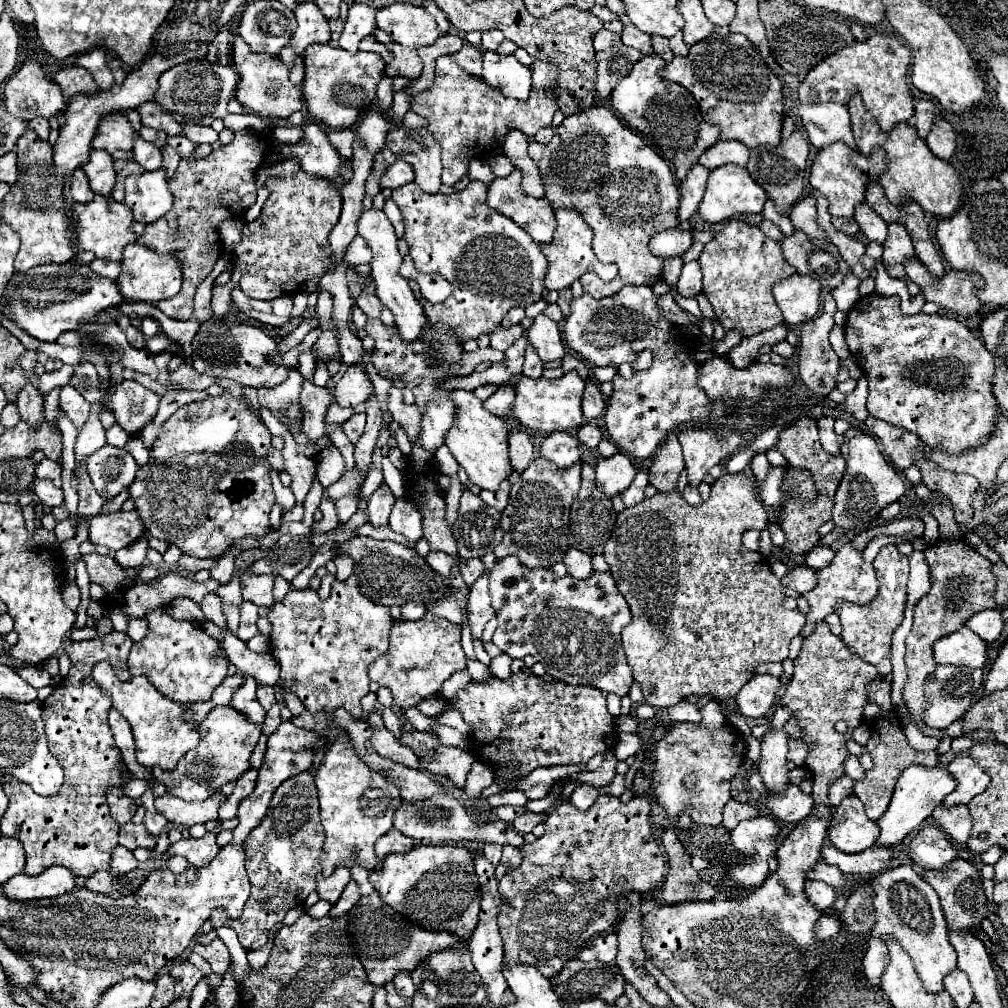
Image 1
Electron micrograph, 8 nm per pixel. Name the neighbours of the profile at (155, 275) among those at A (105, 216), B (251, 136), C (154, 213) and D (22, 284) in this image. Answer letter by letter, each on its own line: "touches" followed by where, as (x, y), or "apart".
A: touches (124, 249)
B: touches (165, 254)
C: apart
D: touches (120, 290)

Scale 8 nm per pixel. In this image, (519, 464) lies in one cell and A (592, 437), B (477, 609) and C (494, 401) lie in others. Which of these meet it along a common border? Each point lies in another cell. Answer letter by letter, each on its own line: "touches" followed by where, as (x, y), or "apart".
A: apart
B: apart
C: apart

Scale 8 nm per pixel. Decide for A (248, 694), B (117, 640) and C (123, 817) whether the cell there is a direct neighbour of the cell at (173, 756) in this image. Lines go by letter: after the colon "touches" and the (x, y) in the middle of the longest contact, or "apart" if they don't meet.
A: touches (236, 687)
B: touches (97, 682)
C: apart

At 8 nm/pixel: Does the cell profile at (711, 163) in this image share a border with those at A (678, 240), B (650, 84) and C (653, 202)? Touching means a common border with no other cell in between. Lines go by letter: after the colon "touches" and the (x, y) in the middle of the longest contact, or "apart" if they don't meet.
A: apart
B: touches (707, 148)
C: apart

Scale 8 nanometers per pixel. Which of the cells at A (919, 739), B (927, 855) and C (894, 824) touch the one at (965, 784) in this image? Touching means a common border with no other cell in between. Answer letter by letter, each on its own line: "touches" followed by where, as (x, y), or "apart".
A: apart
B: apart
C: touches (954, 778)

